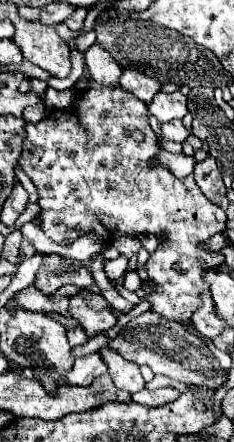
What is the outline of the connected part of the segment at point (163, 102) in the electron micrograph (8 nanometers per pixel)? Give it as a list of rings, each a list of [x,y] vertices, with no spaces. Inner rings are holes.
[[[180,91],[178,93],[158,93],[158,97],[150,101],[148,109],[156,119],[162,119],[162,123],[172,121],[172,119],[182,119],[188,113],[186,97]]]

